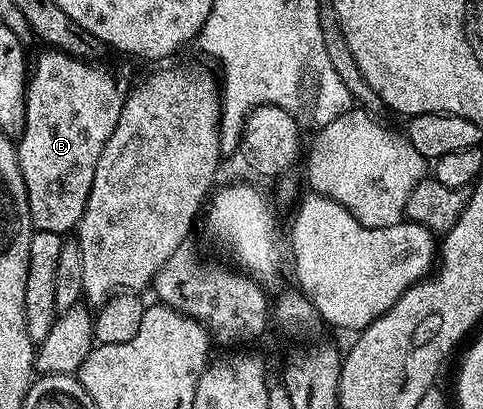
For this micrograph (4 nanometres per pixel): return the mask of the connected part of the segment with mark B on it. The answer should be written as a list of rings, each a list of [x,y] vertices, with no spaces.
[[[59,50],[42,51],[46,52],[39,54],[35,64],[33,61],[28,76],[26,126],[22,131],[24,138],[17,141],[16,147],[35,229],[39,232],[67,234],[77,229],[86,210],[100,154],[104,154],[104,146],[108,146],[108,138],[112,138],[116,122],[120,122],[124,91],[121,82],[108,69],[101,68],[98,62]]]

